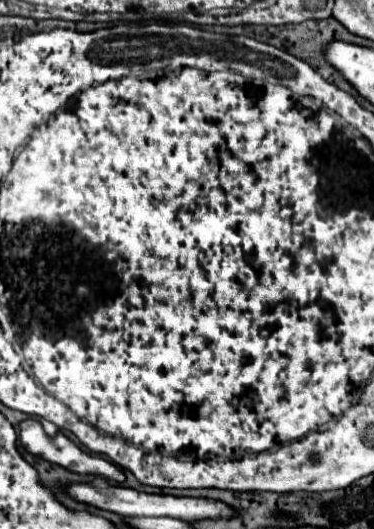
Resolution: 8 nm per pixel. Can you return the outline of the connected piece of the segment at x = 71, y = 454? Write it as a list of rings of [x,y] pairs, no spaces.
[[[24,419],[24,421],[20,423],[20,437],[18,437],[18,439],[20,439],[22,447],[24,447],[28,453],[38,455],[38,457],[42,457],[42,459],[46,459],[46,461],[50,461],[50,463],[56,463],[56,465],[60,465],[60,467],[64,467],[64,469],[68,469],[68,471],[72,471],[72,473],[98,475],[98,477],[110,479],[110,481],[114,481],[114,483],[124,483],[124,479],[126,479],[124,471],[118,469],[118,465],[114,465],[112,461],[108,461],[108,459],[104,459],[104,457],[90,455],[90,453],[82,451],[82,449],[80,449],[74,441],[70,441],[64,433],[58,433],[58,435],[54,435],[54,437],[48,437],[48,435],[44,433],[42,425],[40,425],[36,419]]]

